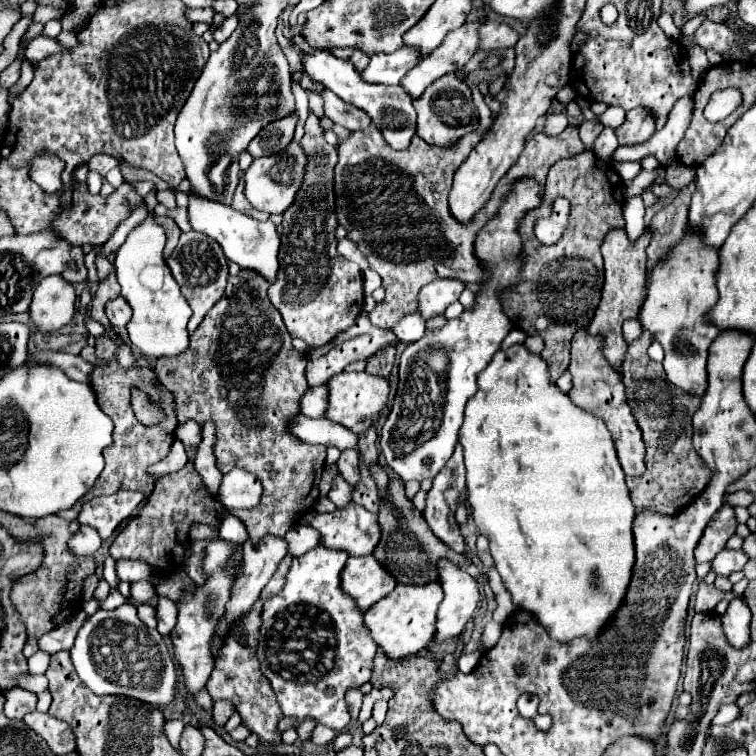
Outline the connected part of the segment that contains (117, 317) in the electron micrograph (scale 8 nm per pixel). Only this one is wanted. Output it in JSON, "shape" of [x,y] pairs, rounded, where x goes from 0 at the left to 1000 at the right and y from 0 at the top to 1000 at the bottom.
{"shape":[[[156,393],[151,398],[143,401],[143,422],[153,435],[164,435],[175,419],[175,409],[169,409],[169,401],[164,398],[164,393]]]}

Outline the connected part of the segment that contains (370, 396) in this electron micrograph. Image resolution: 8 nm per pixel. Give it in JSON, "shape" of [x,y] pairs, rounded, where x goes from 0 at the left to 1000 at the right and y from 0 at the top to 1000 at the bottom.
{"shape":[[[458,491],[447,493],[444,499],[439,499],[431,507],[431,512],[434,512],[434,541],[431,541],[429,552],[434,552],[442,560],[455,562],[466,573],[476,573],[484,565],[489,565],[489,560],[500,557],[500,549],[511,538],[513,520],[516,520],[513,501],[487,496],[484,491],[479,491],[479,493],[458,493]]]}

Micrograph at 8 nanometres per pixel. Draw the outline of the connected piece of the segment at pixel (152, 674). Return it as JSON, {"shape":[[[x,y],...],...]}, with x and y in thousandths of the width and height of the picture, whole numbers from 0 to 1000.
{"shape":[[[164,798],[151,808],[127,808],[108,824],[98,851],[98,882],[108,903],[127,919],[167,919],[198,933],[220,933],[233,917],[233,885],[222,856],[206,832],[196,832],[180,813],[177,798]]]}

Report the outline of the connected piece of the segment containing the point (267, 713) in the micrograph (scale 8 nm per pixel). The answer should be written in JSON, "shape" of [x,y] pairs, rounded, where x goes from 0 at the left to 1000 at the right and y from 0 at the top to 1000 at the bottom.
{"shape":[[[378,734],[365,758],[360,761],[360,766],[354,769],[354,774],[349,776],[344,795],[339,798],[339,806],[333,806],[333,811],[328,811],[328,816],[323,816],[323,821],[317,821],[317,827],[312,827],[312,832],[307,832],[307,837],[302,837],[299,848],[296,848],[296,864],[291,864],[291,874],[286,874],[283,888],[275,898],[272,914],[280,919],[283,927],[288,925],[299,925],[304,930],[310,930],[312,940],[320,946],[320,959],[325,959],[331,964],[331,970],[341,972],[344,985],[370,985],[373,975],[368,967],[368,954],[373,951],[370,943],[370,933],[365,933],[365,919],[360,917],[360,909],[354,906],[354,898],[347,896],[344,890],[344,877],[339,874],[339,843],[344,840],[344,800],[349,795],[349,790],[362,790],[365,784],[370,784],[373,774],[376,774],[376,763],[384,753],[386,737]]]}

